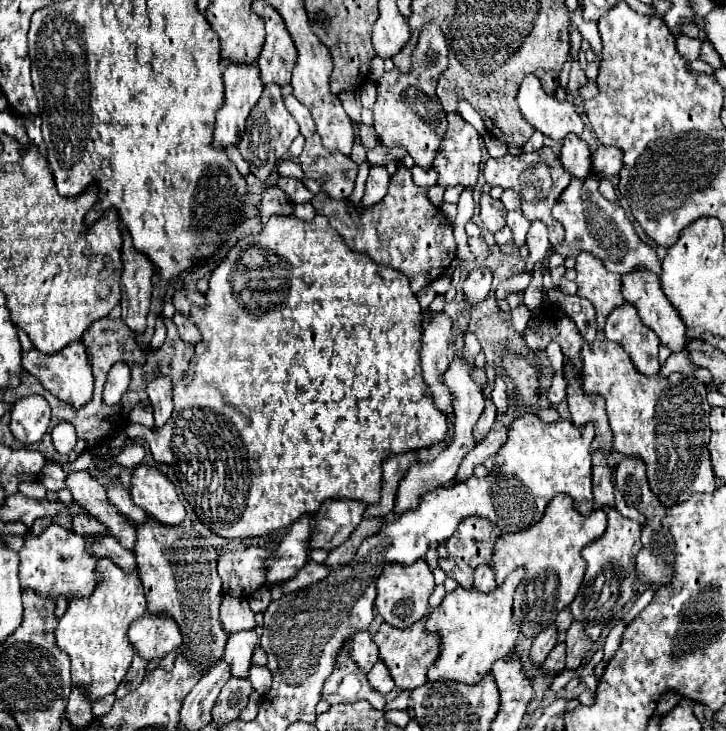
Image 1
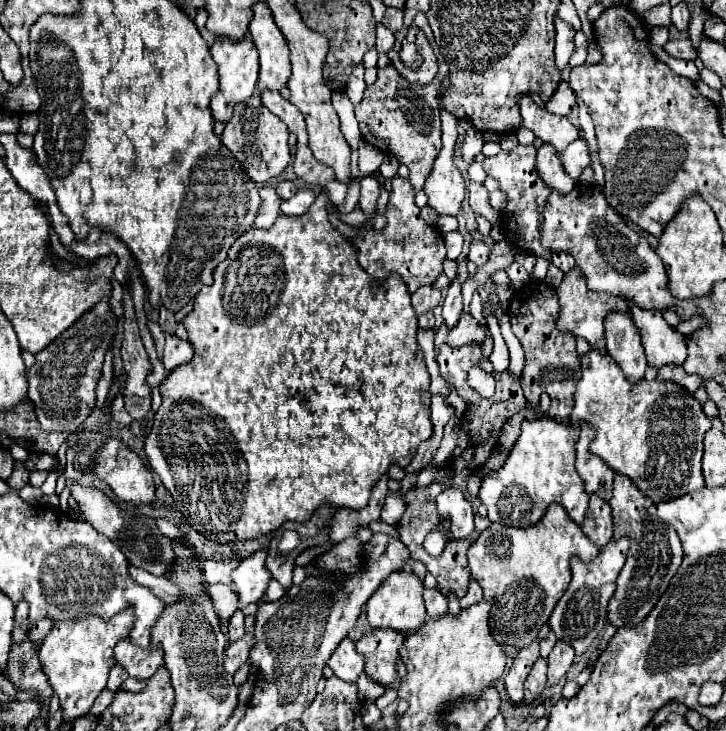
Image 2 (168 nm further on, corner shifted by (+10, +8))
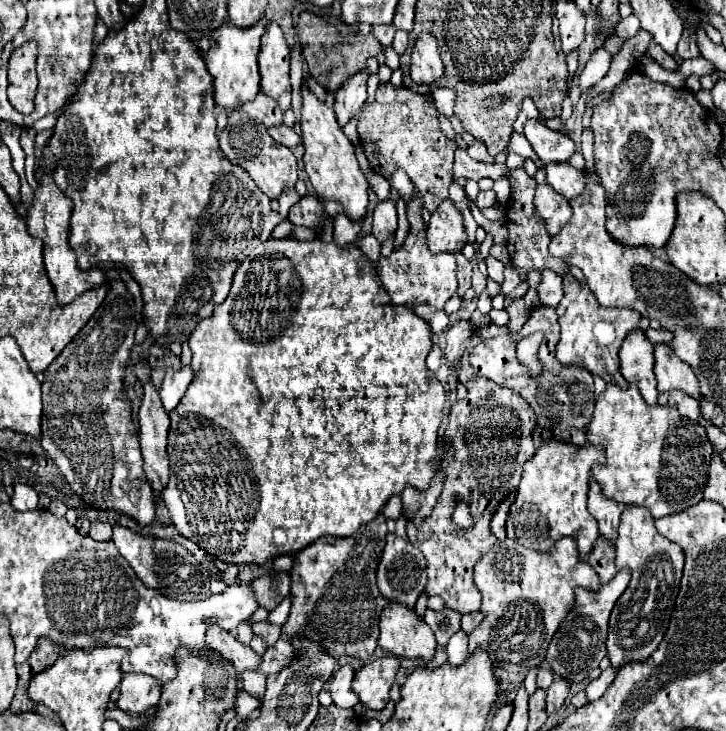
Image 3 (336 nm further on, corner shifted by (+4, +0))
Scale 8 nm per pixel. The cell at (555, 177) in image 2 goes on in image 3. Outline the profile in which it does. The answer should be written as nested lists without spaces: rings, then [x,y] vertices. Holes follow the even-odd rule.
[[[546,182],[536,186],[534,206],[536,206],[536,212],[540,214],[540,218],[546,222],[546,230],[548,230],[550,238],[562,230],[562,226],[570,220],[570,214],[572,214],[568,200],[554,194],[554,190]]]

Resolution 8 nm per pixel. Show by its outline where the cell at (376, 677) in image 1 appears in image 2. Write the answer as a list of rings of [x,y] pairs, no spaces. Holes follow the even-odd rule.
[[[364,672],[360,674],[356,686],[358,686],[358,698],[360,698],[360,702],[362,702],[364,706],[374,704],[374,700],[376,700],[378,696],[382,696],[384,690],[386,690],[382,684],[378,684],[376,680],[372,680],[372,678],[370,678],[368,674],[364,674]]]

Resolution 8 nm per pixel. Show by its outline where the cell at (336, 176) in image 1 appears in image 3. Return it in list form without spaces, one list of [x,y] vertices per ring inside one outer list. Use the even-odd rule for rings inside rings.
[[[262,92],[252,102],[242,104],[238,110],[240,112],[246,112],[252,118],[256,118],[266,128],[272,128],[272,126],[280,126],[282,124],[282,110],[276,106],[276,102],[272,98],[268,98]]]

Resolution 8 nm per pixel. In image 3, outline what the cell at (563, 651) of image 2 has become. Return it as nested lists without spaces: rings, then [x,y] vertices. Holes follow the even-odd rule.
[[[552,682],[552,686],[548,688],[548,698],[546,698],[546,712],[554,714],[556,710],[560,710],[566,702],[570,694],[570,686],[568,682]]]

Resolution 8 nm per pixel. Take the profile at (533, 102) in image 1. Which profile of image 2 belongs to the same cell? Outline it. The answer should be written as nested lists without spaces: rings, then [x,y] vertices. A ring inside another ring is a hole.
[[[530,96],[520,98],[520,114],[524,126],[530,128],[542,142],[550,142],[560,152],[578,138],[578,128],[568,120],[568,116],[558,116],[538,106]]]

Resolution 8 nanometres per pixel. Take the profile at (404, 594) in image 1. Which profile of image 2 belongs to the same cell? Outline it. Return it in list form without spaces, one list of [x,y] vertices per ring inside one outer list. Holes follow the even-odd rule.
[[[396,570],[394,574],[390,574],[390,578],[386,578],[386,582],[382,582],[382,586],[378,586],[378,590],[366,602],[366,614],[368,614],[370,626],[392,628],[404,634],[418,630],[418,626],[422,626],[422,622],[428,618],[424,600],[422,600],[422,590],[424,590],[424,584],[414,572]]]

